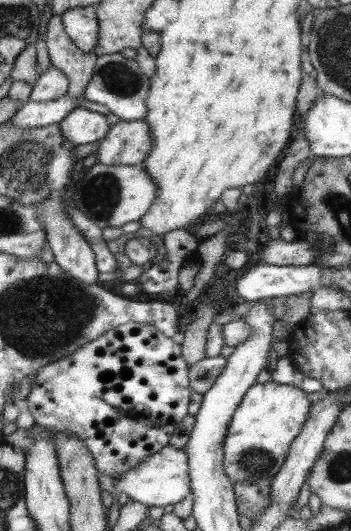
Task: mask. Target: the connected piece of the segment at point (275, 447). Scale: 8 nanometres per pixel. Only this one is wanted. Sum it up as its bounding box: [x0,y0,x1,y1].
[223,380,311,483]

